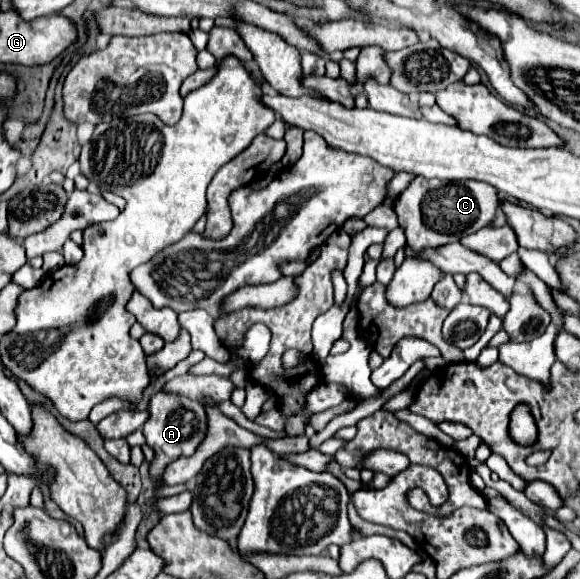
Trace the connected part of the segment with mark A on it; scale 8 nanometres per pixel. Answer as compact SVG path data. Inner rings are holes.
M162 389L150 397L146 409L148 409L150 417L144 423L142 431L144 431L146 445L150 445L156 453L154 461L150 463L150 479L154 483L154 489L160 489L160 487L164 487L162 485L164 469L178 457L192 455L194 449L198 447L198 441L202 441L202 437L206 435L206 411L200 401L192 401L184 395L162 391Z

